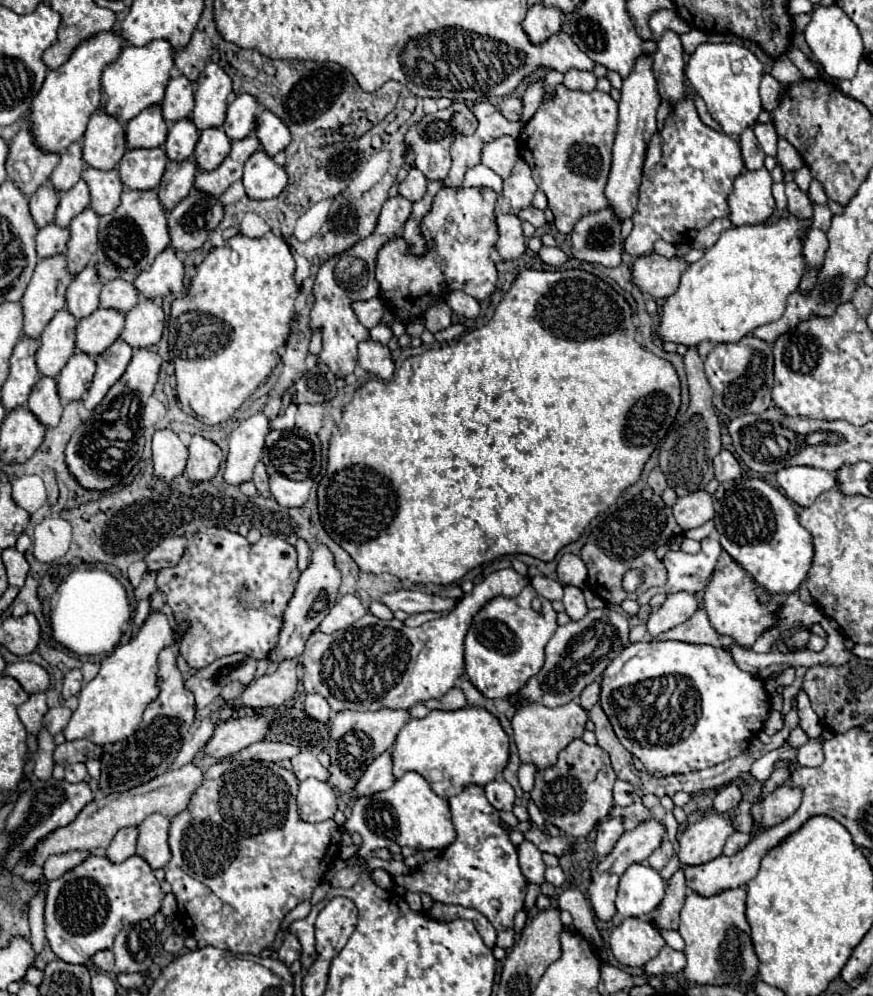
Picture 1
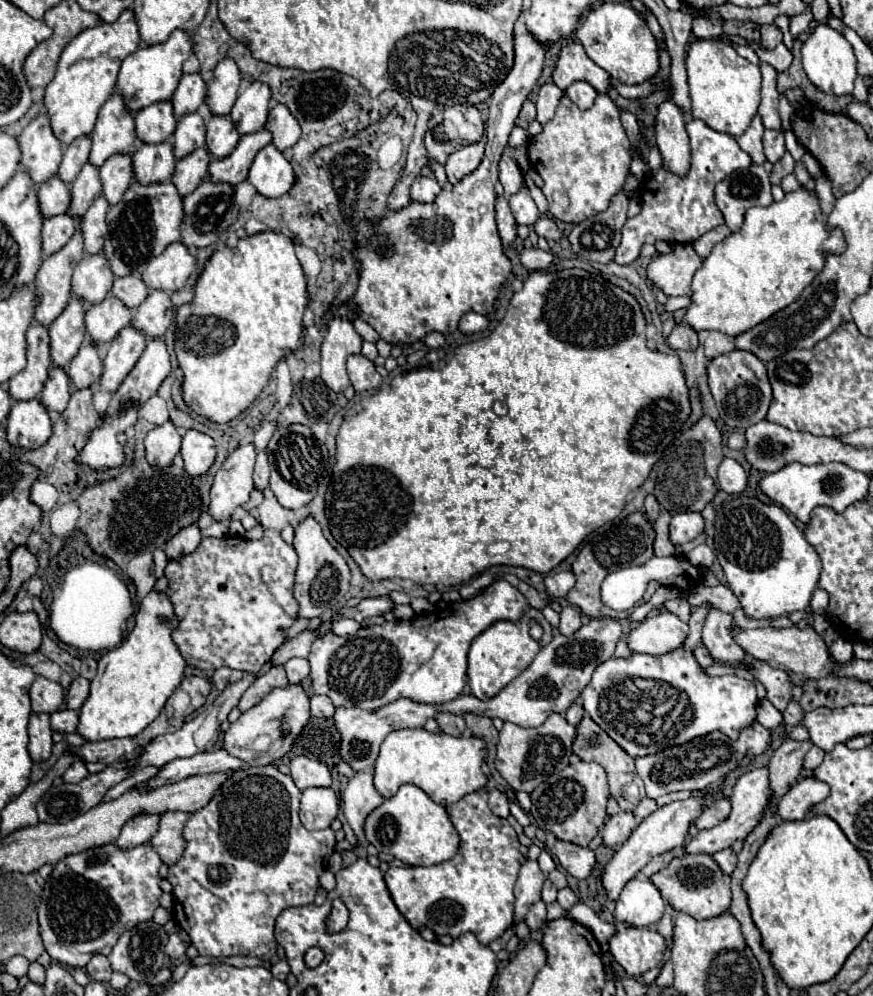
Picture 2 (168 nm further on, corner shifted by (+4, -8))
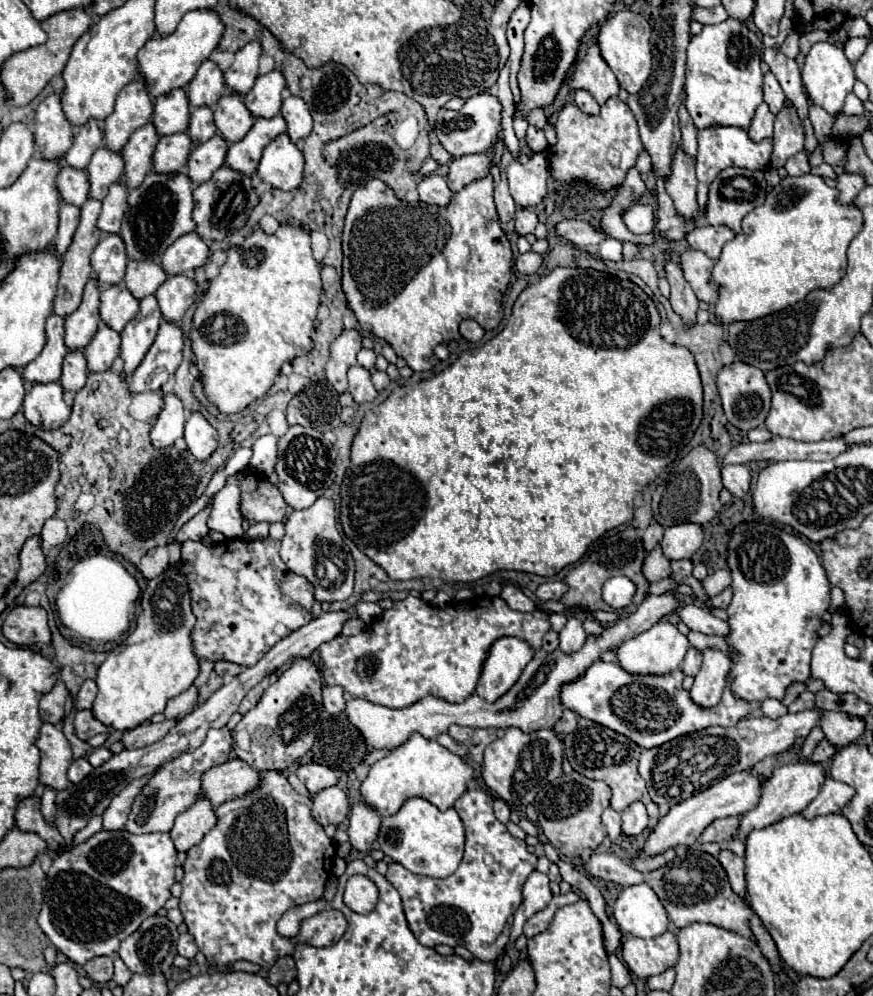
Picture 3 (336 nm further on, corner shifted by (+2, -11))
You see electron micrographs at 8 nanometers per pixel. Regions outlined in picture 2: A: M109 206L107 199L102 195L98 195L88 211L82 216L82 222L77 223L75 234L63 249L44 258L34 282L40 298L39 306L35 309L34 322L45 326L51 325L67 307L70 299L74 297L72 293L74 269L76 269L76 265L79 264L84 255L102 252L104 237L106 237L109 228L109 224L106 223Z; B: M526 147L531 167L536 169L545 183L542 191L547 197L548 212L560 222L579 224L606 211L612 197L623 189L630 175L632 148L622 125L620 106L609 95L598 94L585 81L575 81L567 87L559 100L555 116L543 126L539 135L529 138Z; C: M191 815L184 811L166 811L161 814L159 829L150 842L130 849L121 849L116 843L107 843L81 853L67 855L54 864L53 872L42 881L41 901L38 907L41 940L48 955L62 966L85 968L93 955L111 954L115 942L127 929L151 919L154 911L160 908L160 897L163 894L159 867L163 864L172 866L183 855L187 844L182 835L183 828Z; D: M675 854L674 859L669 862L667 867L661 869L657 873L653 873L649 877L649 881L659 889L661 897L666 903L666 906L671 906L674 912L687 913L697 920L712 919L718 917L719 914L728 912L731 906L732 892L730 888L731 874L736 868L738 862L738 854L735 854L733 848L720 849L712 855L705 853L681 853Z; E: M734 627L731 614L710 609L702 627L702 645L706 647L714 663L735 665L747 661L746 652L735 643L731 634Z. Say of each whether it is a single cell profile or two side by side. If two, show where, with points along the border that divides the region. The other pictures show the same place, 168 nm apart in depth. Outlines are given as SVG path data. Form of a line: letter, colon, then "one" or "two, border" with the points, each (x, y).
A: two, border (77, 227), (83, 235), (83, 251), (85, 254)
B: two, border (563, 94), (566, 94), (582, 109), (591, 106), (598, 94)
C: two, border (150, 842), (157, 853), (164, 863)
D: two, border (711, 855), (720, 869), (729, 876)
E: one

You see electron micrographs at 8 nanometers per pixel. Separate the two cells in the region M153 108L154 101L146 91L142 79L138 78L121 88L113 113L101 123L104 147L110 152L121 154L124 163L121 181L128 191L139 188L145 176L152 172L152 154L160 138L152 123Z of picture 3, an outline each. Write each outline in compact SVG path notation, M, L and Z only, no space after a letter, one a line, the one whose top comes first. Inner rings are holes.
M141 78L126 84L116 97L113 113L101 123L104 147L121 153L131 134L152 121L153 108L154 101Z
M150 121L127 139L120 154L124 163L121 181L128 191L139 188L145 176L152 172L152 154L159 138Z

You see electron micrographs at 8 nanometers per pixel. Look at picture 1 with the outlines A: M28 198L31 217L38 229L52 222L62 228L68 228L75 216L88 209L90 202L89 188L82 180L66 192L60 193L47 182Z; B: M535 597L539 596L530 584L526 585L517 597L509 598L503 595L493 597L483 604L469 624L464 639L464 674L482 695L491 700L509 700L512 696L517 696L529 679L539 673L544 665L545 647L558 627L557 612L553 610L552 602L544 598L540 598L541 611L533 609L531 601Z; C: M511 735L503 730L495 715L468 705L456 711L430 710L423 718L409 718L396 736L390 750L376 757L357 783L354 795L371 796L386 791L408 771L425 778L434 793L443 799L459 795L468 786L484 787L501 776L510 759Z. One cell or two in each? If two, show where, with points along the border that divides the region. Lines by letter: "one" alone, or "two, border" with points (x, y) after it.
A: two, border (59, 193), (55, 207), (52, 221)
B: one
C: two, border (391, 749), (391, 772), (395, 780)

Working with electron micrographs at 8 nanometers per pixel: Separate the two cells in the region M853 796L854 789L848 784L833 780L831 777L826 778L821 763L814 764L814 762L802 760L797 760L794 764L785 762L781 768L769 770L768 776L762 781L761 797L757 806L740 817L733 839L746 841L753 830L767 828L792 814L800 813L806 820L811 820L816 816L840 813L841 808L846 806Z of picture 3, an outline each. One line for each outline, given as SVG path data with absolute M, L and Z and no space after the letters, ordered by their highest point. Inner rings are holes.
M797 760L794 764L785 762L781 768L769 770L768 776L762 781L761 797L759 797L757 806L740 817L733 839L746 841L753 830L762 830L762 828L767 828L783 818L792 816L792 814L801 813L801 809L806 808L806 805L817 796L821 784L825 780L822 764L814 764L810 761Z
M827 777L821 784L817 796L810 801L806 808L801 809L800 815L806 820L816 816L840 813L841 808L846 806L854 796L854 789L848 784Z

